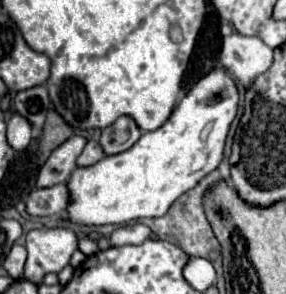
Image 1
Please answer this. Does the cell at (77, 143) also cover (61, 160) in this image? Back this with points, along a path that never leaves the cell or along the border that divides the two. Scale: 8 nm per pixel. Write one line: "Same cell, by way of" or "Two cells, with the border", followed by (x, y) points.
Same cell, by way of (61, 158)

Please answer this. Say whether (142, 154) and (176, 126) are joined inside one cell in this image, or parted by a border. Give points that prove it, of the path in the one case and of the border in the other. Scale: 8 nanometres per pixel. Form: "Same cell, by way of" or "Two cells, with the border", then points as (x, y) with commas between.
Same cell, by way of (150, 152)

